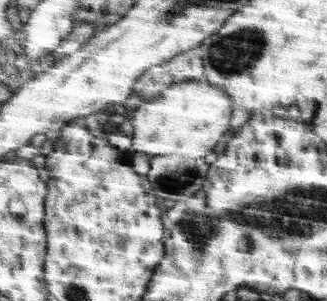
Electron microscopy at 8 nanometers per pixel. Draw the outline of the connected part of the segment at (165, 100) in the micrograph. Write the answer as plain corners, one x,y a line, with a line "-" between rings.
189,80
171,85
156,99
144,102
132,114
132,152
140,151
150,157
167,154
204,158
229,129
233,107
231,97
207,81

